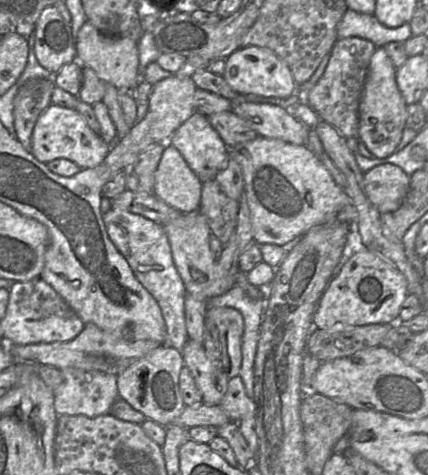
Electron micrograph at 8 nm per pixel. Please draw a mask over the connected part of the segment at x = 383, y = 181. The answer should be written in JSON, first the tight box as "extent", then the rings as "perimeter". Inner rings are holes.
{"extent":[363,163,410,214],"perimeter":[[[390,163],[373,167],[363,177],[364,193],[381,214],[393,212],[401,206],[409,185],[410,176]]]}

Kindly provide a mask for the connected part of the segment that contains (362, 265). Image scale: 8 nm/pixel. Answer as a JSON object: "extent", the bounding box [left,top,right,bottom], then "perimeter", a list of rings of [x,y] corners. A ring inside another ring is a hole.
{"extent":[313,249,408,330],"perimeter":[[[355,249],[355,253],[343,264],[320,298],[313,324],[318,329],[328,330],[335,327],[396,323],[399,321],[402,303],[408,294],[406,278],[394,265],[367,249]]]}

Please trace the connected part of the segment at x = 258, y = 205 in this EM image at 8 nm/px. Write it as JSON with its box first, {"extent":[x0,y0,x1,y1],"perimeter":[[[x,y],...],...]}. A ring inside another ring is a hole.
{"extent":[230,136,358,246],"perimeter":[[[257,136],[255,139],[230,148],[231,155],[240,164],[243,172],[244,191],[251,213],[253,239],[256,244],[284,246],[300,239],[314,226],[340,220],[347,223],[357,220],[358,212],[343,188],[333,180],[330,172],[307,145],[294,145],[276,138]]]}

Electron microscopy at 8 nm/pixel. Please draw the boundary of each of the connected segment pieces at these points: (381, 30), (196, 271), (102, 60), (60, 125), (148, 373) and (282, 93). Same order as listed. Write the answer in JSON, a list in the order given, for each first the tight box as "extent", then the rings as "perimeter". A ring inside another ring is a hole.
[{"extent":[337,9,411,47],"perimeter":[[[347,9],[337,26],[338,38],[359,37],[371,41],[376,47],[389,42],[405,42],[411,36],[411,27],[405,23],[389,28],[378,21],[374,14],[359,13]]]},{"extent":[161,210,233,301],"perimeter":[[[198,210],[182,213],[161,225],[167,234],[174,264],[188,294],[196,299],[207,301],[215,296],[225,294],[233,287],[230,286],[229,277],[210,249],[212,233],[206,218]]]},{"extent":[75,20,139,91],"perimeter":[[[87,20],[78,32],[75,47],[77,60],[94,70],[105,83],[114,85],[120,91],[131,91],[139,84],[138,43],[132,39],[105,35]]]},{"extent":[31,104,111,169],"perimeter":[[[50,104],[38,117],[31,138],[31,153],[42,163],[67,159],[81,169],[98,166],[107,156],[111,145],[103,141],[75,109]]]},{"extent":[117,344,186,426],"perimeter":[[[162,344],[135,361],[117,376],[119,399],[161,426],[170,426],[186,405],[179,389],[179,375],[184,366],[182,354],[168,344]]]},{"extent":[223,46,297,98],"perimeter":[[[260,46],[241,47],[226,58],[223,78],[240,94],[254,94],[263,97],[287,98],[297,91],[289,67],[273,51]]]}]

